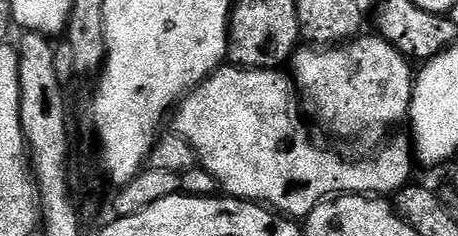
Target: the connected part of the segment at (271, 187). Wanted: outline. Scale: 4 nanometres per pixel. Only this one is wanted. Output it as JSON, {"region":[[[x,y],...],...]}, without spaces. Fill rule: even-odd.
{"region":[[[232,64],[222,65],[221,69],[216,70],[209,77],[202,80],[195,89],[189,91],[188,94],[181,100],[176,107],[175,113],[171,118],[172,129],[180,136],[185,138],[187,144],[191,144],[191,148],[197,153],[197,160],[200,169],[211,172],[211,176],[215,176],[218,187],[228,197],[242,198],[245,202],[260,202],[282,216],[288,216],[294,220],[304,220],[309,213],[314,210],[320,202],[325,201],[330,196],[338,194],[364,194],[366,196],[393,196],[398,190],[410,185],[413,174],[413,166],[415,167],[415,151],[411,145],[410,139],[397,138],[390,146],[382,145],[378,152],[377,158],[344,158],[337,150],[328,150],[325,146],[320,146],[315,139],[309,135],[309,130],[305,127],[305,122],[301,119],[301,110],[303,111],[303,102],[299,97],[299,91],[290,75],[282,72],[280,69],[276,70],[246,70],[244,66],[234,66]]]}

